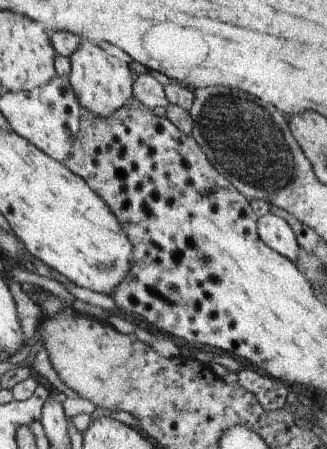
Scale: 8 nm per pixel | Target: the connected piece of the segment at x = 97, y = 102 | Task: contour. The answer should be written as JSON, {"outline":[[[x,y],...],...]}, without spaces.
{"outline":[[[80,39],[79,47],[70,55],[71,69],[68,80],[83,111],[88,110],[97,117],[109,117],[113,111],[123,107],[133,95],[133,72],[127,62],[109,55],[97,43],[87,39]]]}

